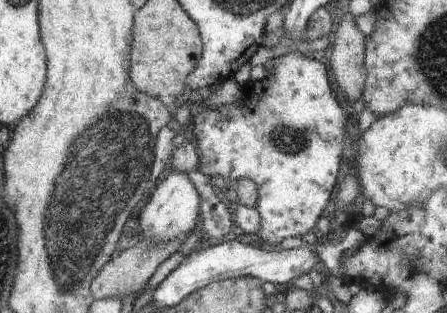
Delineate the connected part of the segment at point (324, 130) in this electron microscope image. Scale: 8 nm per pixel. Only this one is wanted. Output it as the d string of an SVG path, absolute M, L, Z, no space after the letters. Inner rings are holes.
M295 51L275 58L271 71L262 81L242 86L243 97L236 103L216 109L200 107L192 119L194 129L190 134L199 152L198 169L206 178L216 175L225 181L250 179L258 185L258 202L254 208L260 215L260 227L256 235L264 248L316 231L318 219L328 207L332 191L338 183L347 144L345 127L348 124L348 115L332 91L333 85L328 79L330 72L320 60Z

